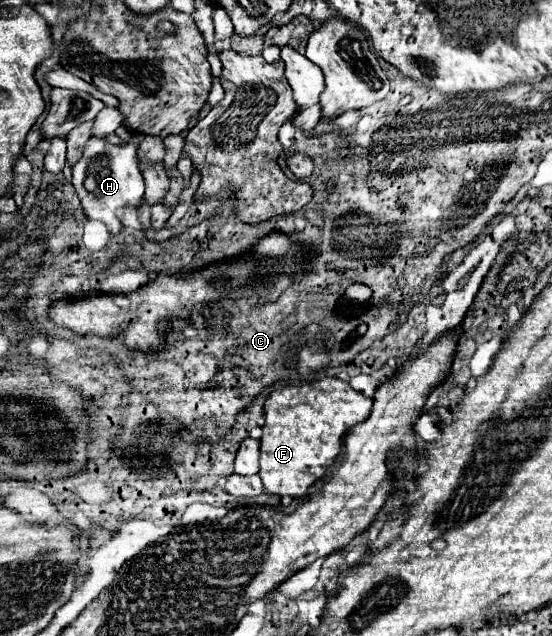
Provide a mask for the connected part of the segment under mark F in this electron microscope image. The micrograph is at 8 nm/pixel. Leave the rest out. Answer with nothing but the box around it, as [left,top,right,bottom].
[259,377,373,497]

